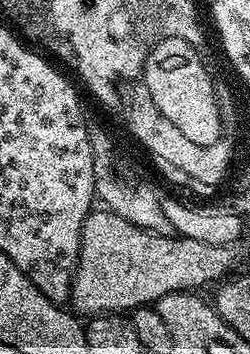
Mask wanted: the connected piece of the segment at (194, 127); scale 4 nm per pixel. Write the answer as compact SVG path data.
M167 38L152 50L143 60L145 66L144 89L148 90L151 100L187 140L195 144L210 146L219 140L222 132L219 104L216 103L212 87L212 75L203 68L203 61L187 44L178 38Z

